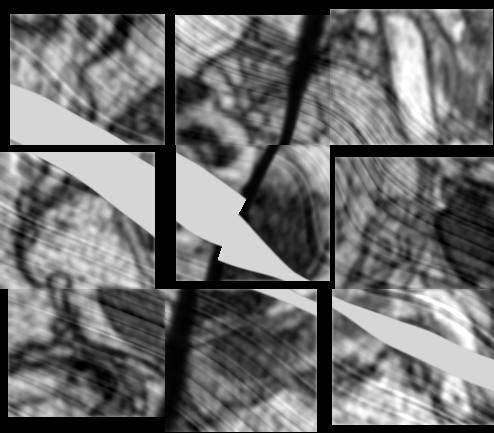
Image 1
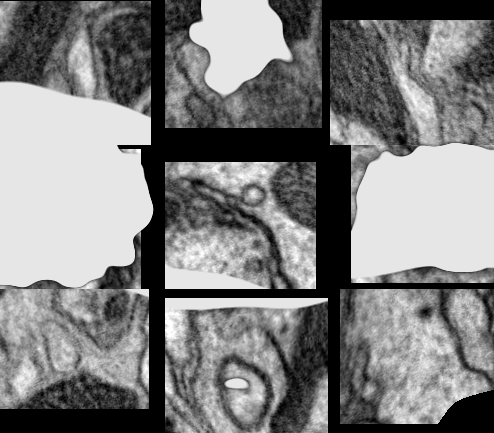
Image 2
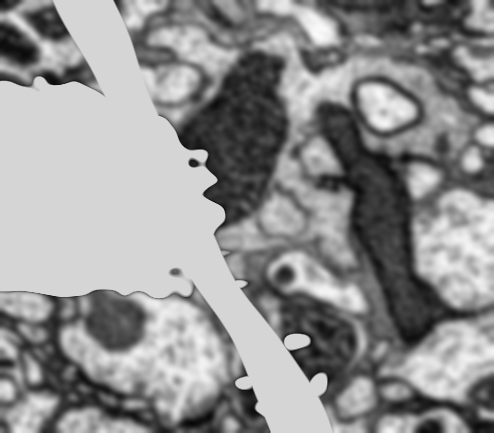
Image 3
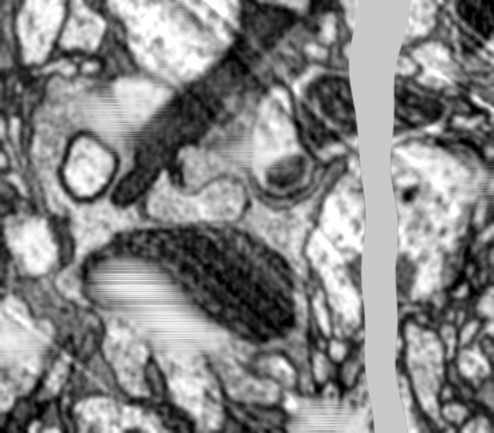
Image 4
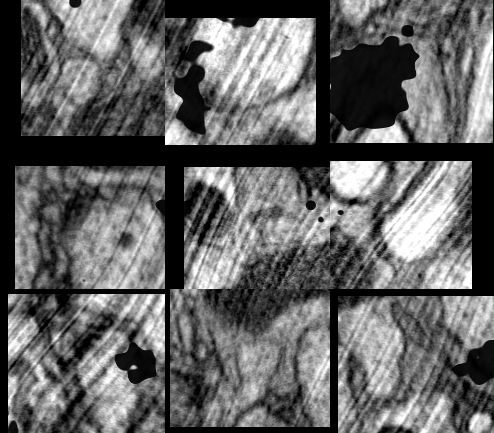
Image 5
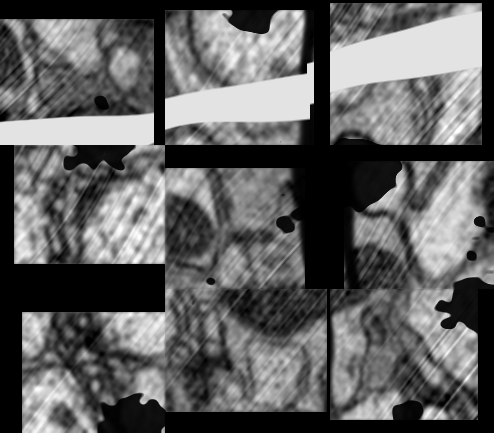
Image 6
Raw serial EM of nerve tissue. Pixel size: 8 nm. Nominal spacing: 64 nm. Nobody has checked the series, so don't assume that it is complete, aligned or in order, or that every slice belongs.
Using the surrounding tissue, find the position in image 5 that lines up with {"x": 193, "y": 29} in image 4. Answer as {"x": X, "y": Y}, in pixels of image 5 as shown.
{"x": 245, "y": 51}

